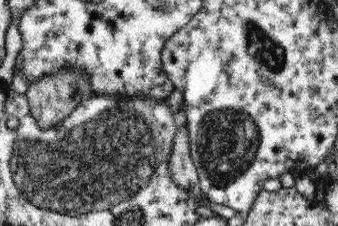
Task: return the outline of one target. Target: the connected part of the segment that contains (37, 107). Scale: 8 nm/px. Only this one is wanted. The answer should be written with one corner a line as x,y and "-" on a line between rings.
63,65
55,72
41,75
35,81
29,82
25,95
31,105
31,113
37,119
39,127
51,128
72,114
86,99
93,96
91,75
81,65

